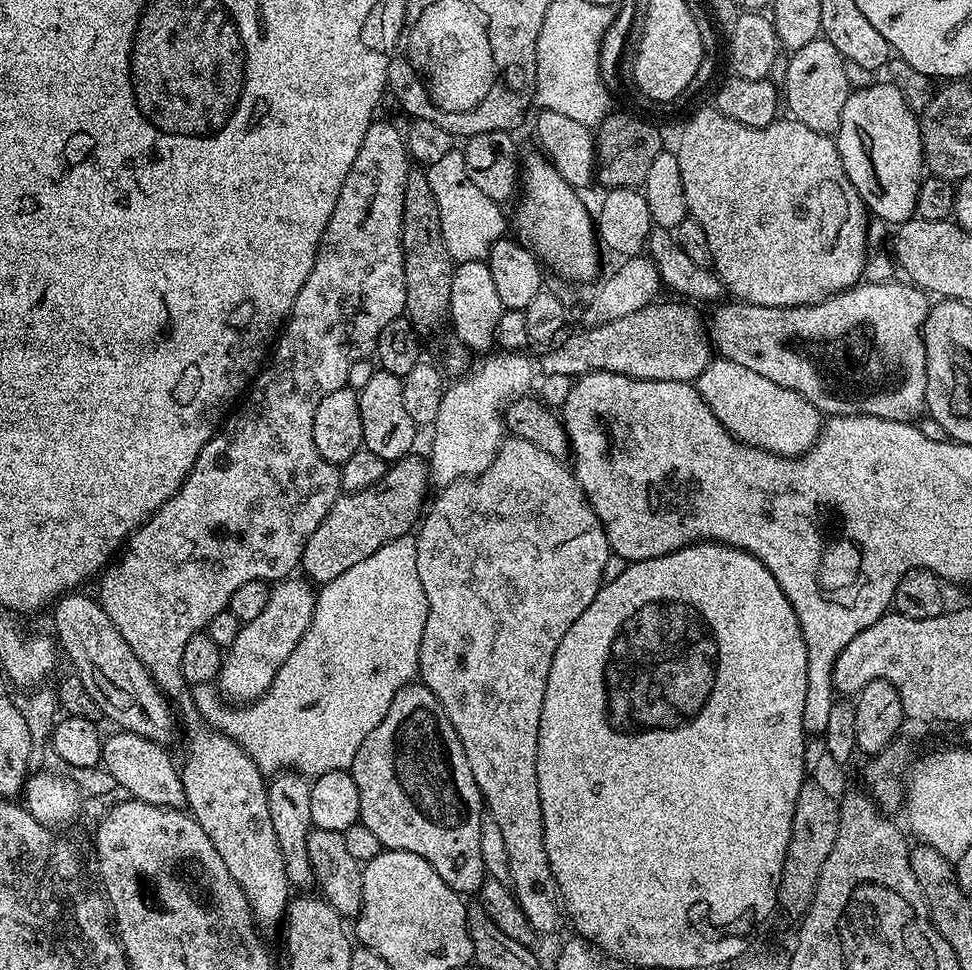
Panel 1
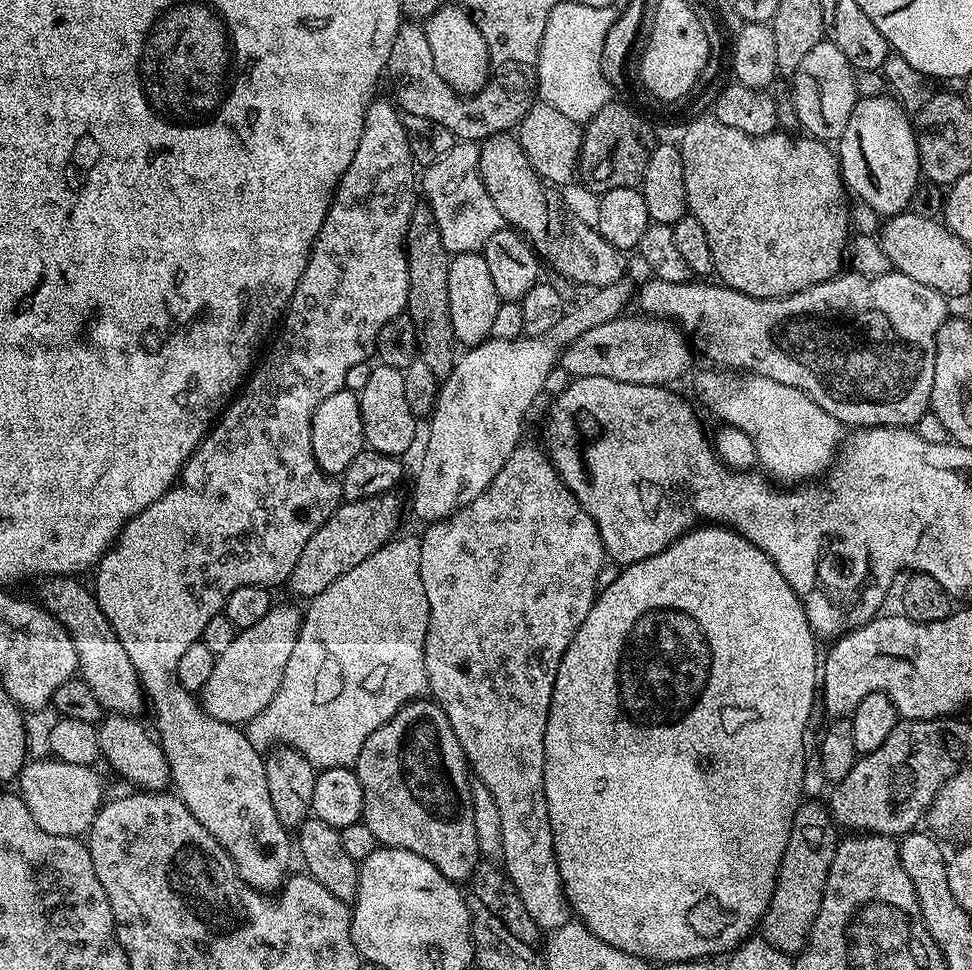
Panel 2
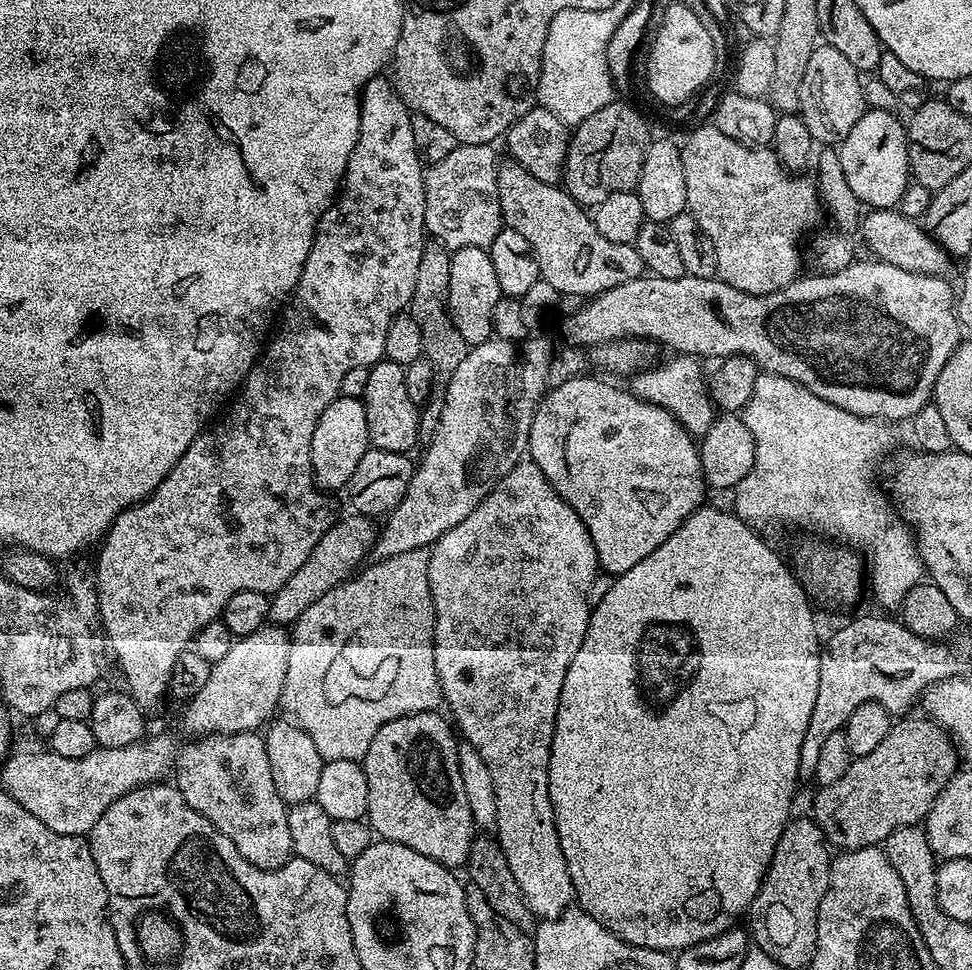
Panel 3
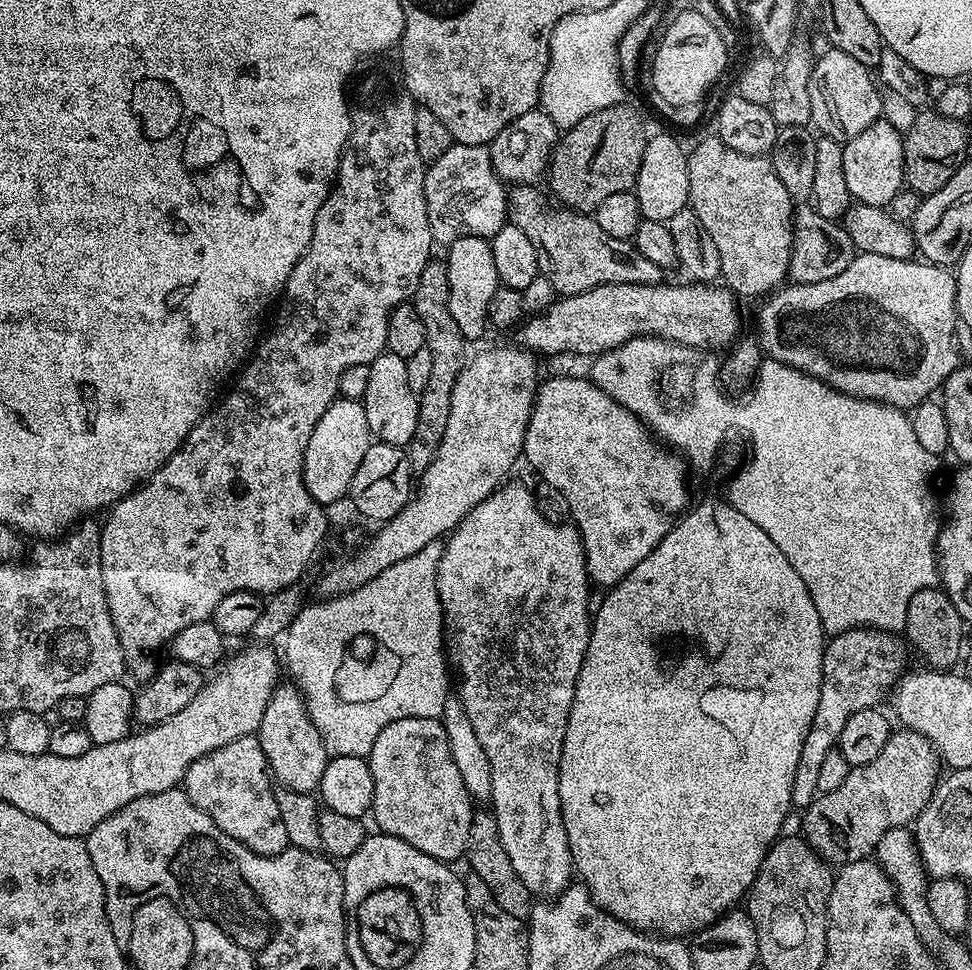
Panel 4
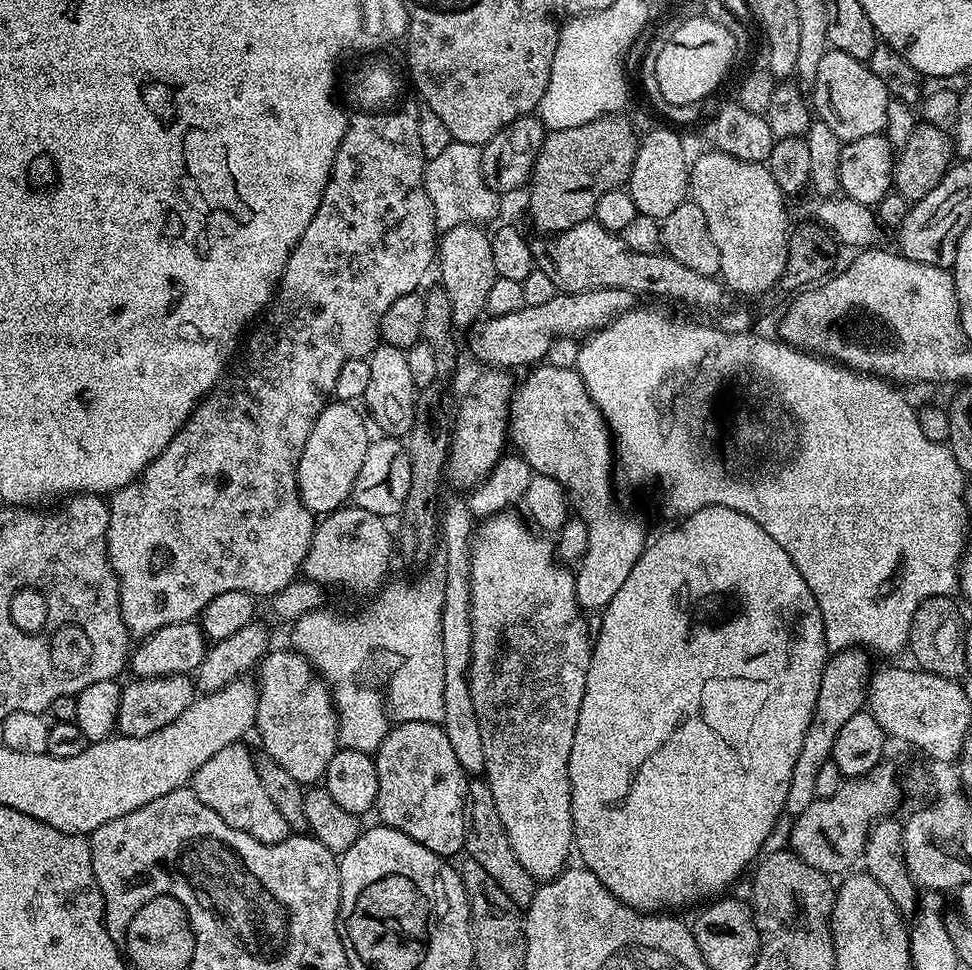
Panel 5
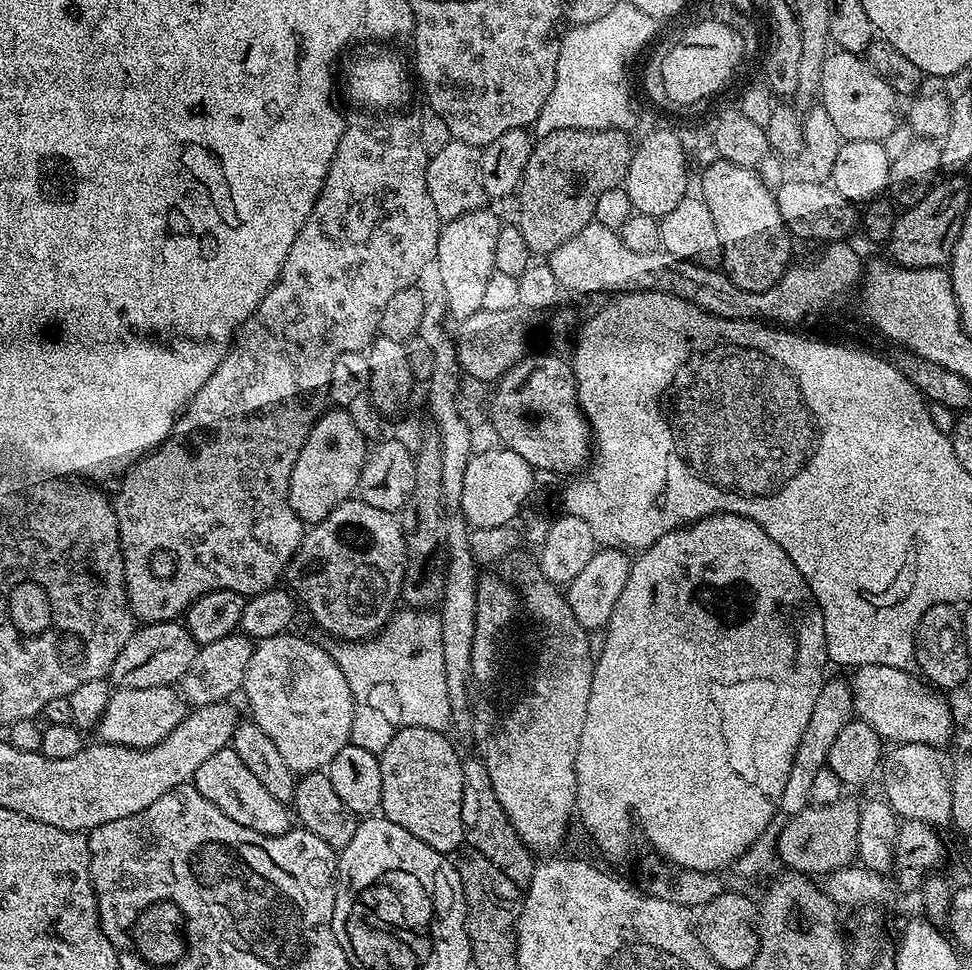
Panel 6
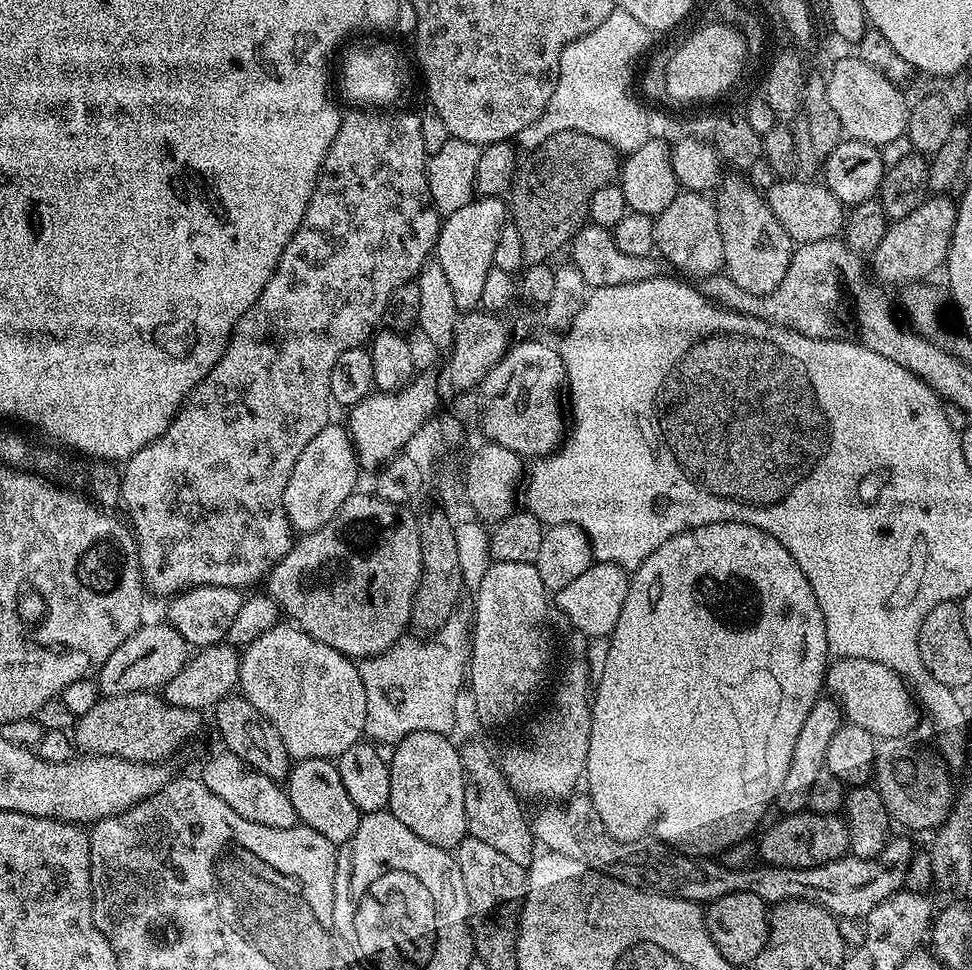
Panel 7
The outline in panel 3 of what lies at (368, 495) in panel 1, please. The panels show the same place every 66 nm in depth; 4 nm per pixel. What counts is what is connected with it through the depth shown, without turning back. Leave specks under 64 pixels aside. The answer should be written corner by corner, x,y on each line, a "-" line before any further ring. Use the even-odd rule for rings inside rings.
349,514
345,520
337,519
325,532
322,538
318,538
318,546
310,550
310,558
302,562
296,571
278,591
271,593
268,606
268,620
276,626
291,626
296,619
322,594
326,594
332,588
337,588
353,575
353,572
366,556
373,551
373,544
376,541
378,528
369,517
359,514

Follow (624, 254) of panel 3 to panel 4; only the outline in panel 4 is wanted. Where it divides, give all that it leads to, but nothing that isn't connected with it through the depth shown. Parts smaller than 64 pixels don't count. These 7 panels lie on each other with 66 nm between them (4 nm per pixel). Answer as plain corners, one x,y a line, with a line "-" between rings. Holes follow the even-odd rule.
530,184
515,185
508,192
508,219
526,234
526,238
530,238
530,242
534,242
540,275
548,279
557,294
573,296
607,284
665,283
665,269
638,254
632,240
610,238
591,215
573,212
567,206
548,204
549,197
538,189

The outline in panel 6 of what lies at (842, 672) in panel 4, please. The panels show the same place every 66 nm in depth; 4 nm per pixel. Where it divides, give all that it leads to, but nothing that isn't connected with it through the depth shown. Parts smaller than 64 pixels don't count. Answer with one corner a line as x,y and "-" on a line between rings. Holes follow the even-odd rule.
825,679
818,699
814,701
814,711
810,714
810,722
802,734
802,742
798,742
798,750
794,754
794,762
790,766
790,778
786,778
786,786
782,789
780,811
788,817
798,814
803,808
812,804
810,798
810,785
818,770
822,770
828,762
830,746
834,746
834,738
838,738
838,730
846,726
853,719
852,690
847,679

